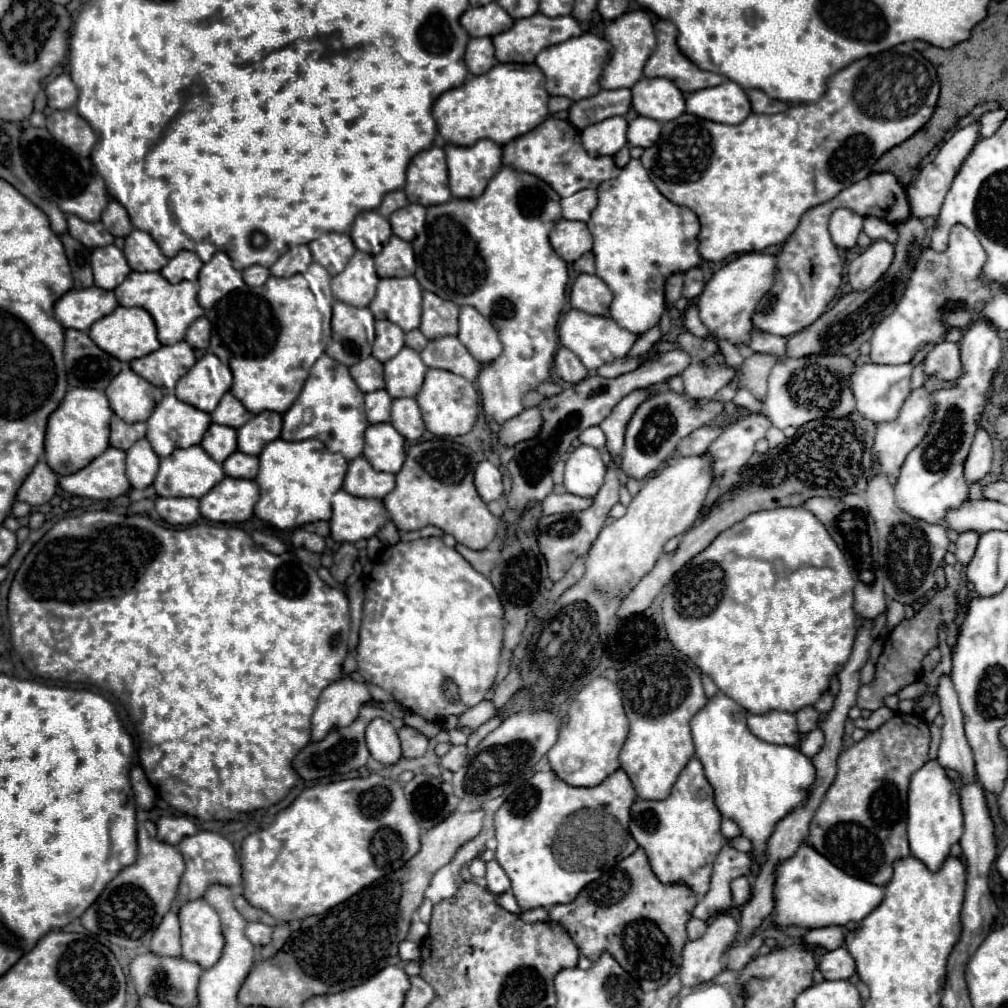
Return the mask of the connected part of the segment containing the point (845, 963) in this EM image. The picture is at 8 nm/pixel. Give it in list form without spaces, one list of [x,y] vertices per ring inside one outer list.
[[[837,948],[821,958],[819,970],[825,980],[849,980],[855,974],[855,960],[845,948]]]

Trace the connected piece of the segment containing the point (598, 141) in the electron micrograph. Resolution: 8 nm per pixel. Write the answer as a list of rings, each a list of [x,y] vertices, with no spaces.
[[[611,116],[587,126],[581,132],[581,140],[591,156],[615,156],[627,144],[625,134],[627,120],[623,116]]]

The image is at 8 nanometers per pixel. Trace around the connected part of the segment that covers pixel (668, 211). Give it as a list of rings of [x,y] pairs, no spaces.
[[[631,160],[617,178],[603,182],[599,188],[599,204],[587,222],[595,246],[597,276],[607,282],[613,292],[611,318],[641,336],[659,324],[665,312],[663,284],[673,272],[685,272],[701,262],[699,256],[699,220],[679,204],[669,202],[651,182],[639,160]]]

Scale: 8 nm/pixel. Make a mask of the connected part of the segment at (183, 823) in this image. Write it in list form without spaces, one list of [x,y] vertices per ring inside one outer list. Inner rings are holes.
[[[179,816],[179,818],[161,818],[157,822],[157,840],[167,844],[177,844],[181,838],[191,836],[197,832],[197,826],[193,820]]]

